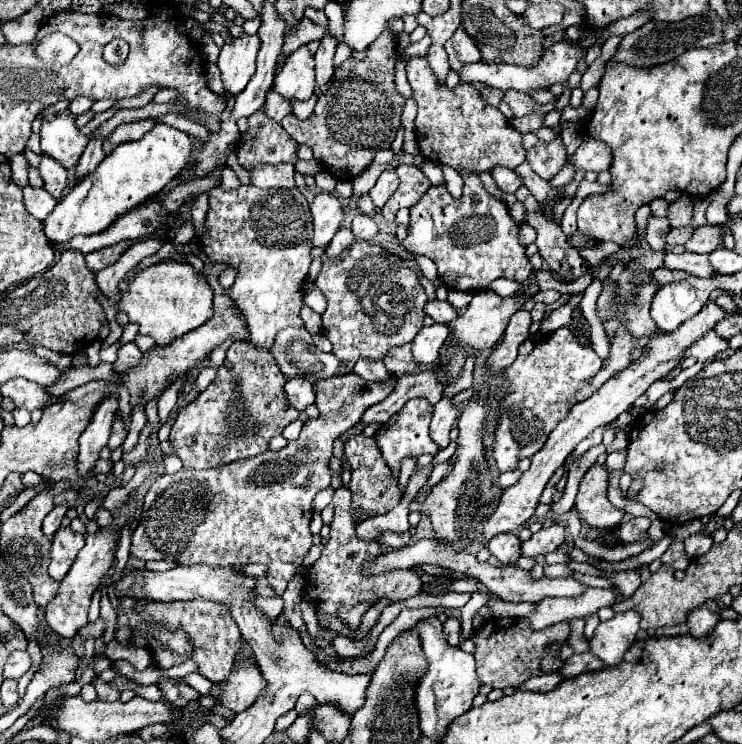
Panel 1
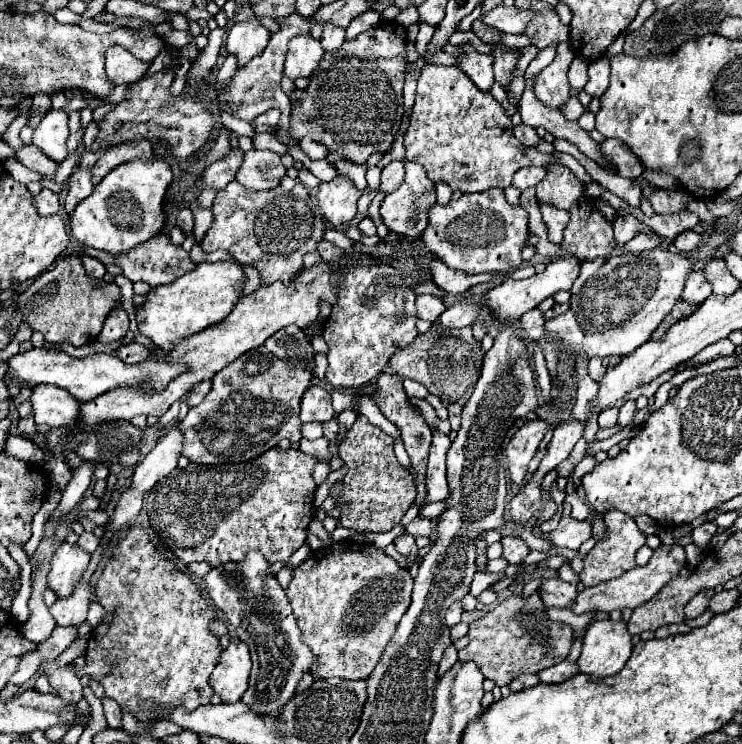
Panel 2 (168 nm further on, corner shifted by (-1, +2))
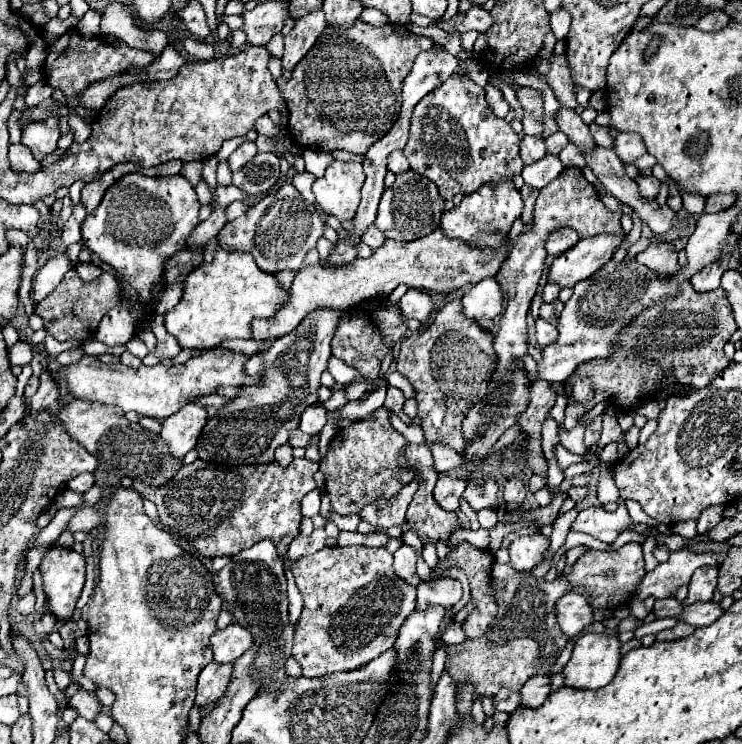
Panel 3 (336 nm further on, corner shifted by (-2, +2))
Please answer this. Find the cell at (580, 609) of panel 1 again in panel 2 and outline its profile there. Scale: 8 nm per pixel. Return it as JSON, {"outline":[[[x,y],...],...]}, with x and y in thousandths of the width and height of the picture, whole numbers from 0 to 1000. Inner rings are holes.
{"outline":[[[891,731],[883,739],[883,745],[880,745],[880,750],[875,753],[872,761],[856,761],[853,766],[842,769],[834,777],[818,780],[807,788],[796,788],[796,790],[788,790],[786,796],[780,796],[775,812],[770,815],[770,820],[775,825],[786,825],[786,823],[794,823],[794,820],[823,823],[823,820],[840,820],[840,817],[858,817],[861,812],[869,812],[872,806],[877,806],[923,761],[926,761],[926,753],[923,753],[923,737],[920,734],[915,734],[915,731]]]}

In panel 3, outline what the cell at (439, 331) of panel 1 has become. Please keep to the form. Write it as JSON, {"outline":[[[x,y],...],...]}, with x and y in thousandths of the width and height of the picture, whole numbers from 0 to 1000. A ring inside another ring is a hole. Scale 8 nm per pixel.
{"outline":[[[652,374],[623,398],[623,422],[631,430],[666,427],[677,422],[677,392],[666,374]]]}

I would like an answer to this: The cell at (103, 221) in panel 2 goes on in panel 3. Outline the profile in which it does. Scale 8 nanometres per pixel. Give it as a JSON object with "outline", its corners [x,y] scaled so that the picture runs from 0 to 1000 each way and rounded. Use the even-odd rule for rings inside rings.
{"outline":[[[181,231],[181,234],[164,237],[140,258],[140,266],[132,274],[132,280],[124,288],[119,288],[116,296],[111,298],[111,328],[116,333],[121,333],[127,341],[132,341],[137,352],[143,352],[159,363],[159,368],[162,368],[159,376],[164,379],[164,392],[167,392],[167,401],[173,403],[173,409],[143,419],[143,425],[137,427],[137,433],[129,444],[129,457],[135,457],[146,465],[162,465],[181,454],[181,446],[183,446],[181,441],[183,441],[186,427],[205,422],[208,401],[210,401],[210,395],[216,395],[221,390],[218,387],[221,347],[232,344],[243,331],[251,331],[251,320],[267,301],[267,280],[270,280],[270,274],[267,274],[259,247],[243,234],[194,237],[189,231]]]}

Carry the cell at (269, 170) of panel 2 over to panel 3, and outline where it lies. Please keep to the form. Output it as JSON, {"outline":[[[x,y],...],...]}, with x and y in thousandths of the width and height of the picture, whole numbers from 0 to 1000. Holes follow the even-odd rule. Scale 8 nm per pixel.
{"outline":[[[345,207],[323,231],[313,237],[313,247],[337,263],[345,263],[372,247],[377,237],[377,215],[372,207]]]}

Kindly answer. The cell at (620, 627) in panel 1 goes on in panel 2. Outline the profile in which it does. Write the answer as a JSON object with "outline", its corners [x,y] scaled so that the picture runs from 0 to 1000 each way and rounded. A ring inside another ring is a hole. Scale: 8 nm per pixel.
{"outline":[[[810,833],[791,844],[783,882],[778,887],[780,903],[791,909],[829,909],[837,903],[850,882],[850,855],[842,836]]]}

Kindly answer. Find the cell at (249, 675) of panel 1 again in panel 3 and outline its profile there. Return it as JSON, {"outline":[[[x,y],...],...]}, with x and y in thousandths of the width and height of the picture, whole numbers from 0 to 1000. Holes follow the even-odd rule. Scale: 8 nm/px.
{"outline":[[[313,839],[305,847],[294,847],[283,863],[288,874],[288,890],[294,892],[315,890],[342,866],[337,849],[332,844],[323,844],[321,839]]]}

